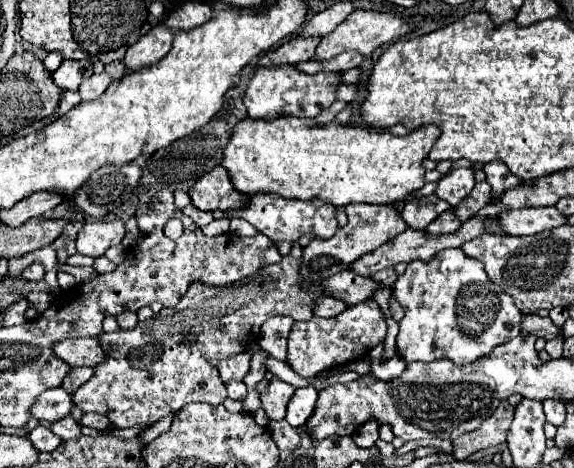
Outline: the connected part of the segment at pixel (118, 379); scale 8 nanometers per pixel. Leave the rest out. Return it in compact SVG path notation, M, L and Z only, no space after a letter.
M299 260L293 264L293 268L287 268L287 272L281 272L281 278L269 278L269 276L257 274L257 278L247 278L245 282L239 282L239 286L233 284L233 286L225 286L225 288L223 288L223 286L205 286L205 284L199 284L199 282L197 282L197 284L193 284L193 286L187 290L187 294L179 300L179 304L177 304L175 308L163 308L159 314L153 314L153 318L149 318L149 320L145 320L145 322L139 322L139 324L137 324L135 328L131 328L131 330L115 330L115 332L111 332L111 334L103 332L103 334L99 336L99 342L101 342L101 346L103 346L103 350L105 350L105 362L103 362L101 366L95 366L95 368L93 368L95 374L89 378L89 382L85 382L85 384L73 394L73 404L79 406L83 412L97 412L97 414L107 416L117 428L153 426L153 424L159 422L161 418L179 412L179 410L181 410L185 404L189 404L189 402L223 404L223 400L227 398L227 394L225 394L225 386L223 386L223 382L221 382L221 378L219 378L219 374L217 374L217 364L219 364L219 360L229 358L229 356L239 354L239 352L245 352L247 346L249 346L251 342L257 340L263 322L265 322L267 318L275 316L275 314L291 316L293 320L309 320L309 318L311 318L311 304L319 298L319 292L317 292L319 286L313 284L313 290L303 290L301 286L303 286L303 284L309 286L311 282L305 280L305 278L297 278L297 264L299 264Z

